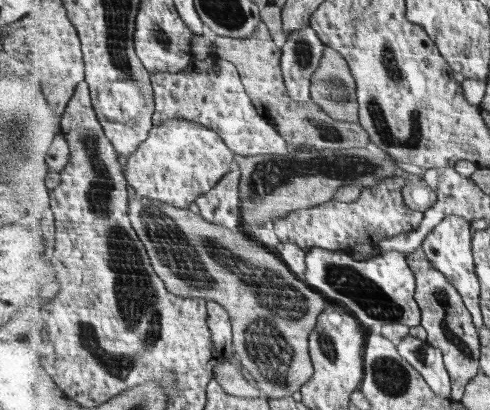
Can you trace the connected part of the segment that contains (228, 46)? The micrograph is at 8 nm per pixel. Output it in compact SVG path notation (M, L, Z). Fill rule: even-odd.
M262 22L250 38L228 38L214 36L217 55L235 63L242 77L246 93L261 115L265 116L275 129L297 151L302 145L323 149L357 149L372 146L370 135L360 122L341 122L330 116L316 101L301 102L290 97L283 78L282 48L270 35L266 24Z

